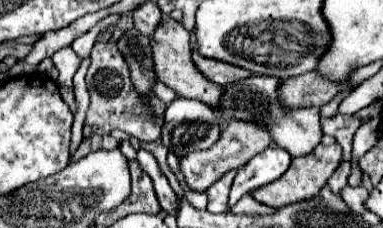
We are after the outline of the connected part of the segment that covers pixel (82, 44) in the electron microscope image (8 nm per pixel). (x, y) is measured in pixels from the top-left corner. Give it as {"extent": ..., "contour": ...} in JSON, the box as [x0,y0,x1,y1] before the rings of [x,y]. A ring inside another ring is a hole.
{"extent":[71,16,119,60],"contour":[[[109,16],[109,18],[101,20],[101,24],[97,24],[95,28],[91,28],[87,34],[83,34],[83,36],[75,38],[75,40],[73,40],[73,44],[71,44],[71,48],[75,50],[75,54],[77,54],[81,60],[85,60],[85,58],[89,56],[89,52],[91,52],[93,44],[95,44],[97,34],[99,34],[107,24],[111,24],[111,22],[115,22],[115,20],[119,20],[119,16]]]}

